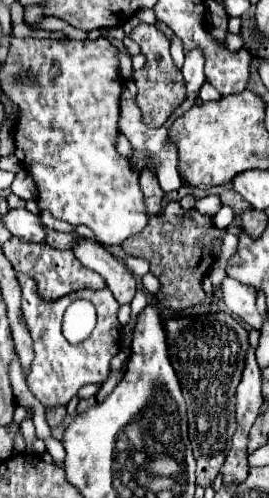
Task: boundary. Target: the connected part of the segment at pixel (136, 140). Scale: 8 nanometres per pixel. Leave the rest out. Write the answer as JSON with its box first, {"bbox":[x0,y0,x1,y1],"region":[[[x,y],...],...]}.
{"bbox":[119,83,193,193],"region":[[[125,83],[125,91],[123,91],[123,95],[121,95],[119,131],[129,139],[129,143],[131,143],[133,149],[135,149],[131,161],[133,161],[133,165],[135,165],[137,169],[143,169],[145,165],[149,165],[149,167],[157,173],[157,179],[159,179],[161,189],[163,189],[165,193],[175,191],[175,189],[183,187],[183,181],[181,177],[179,177],[179,173],[177,173],[177,145],[169,139],[169,129],[171,129],[171,125],[173,125],[173,119],[177,119],[179,115],[183,115],[183,113],[193,105],[193,99],[185,99],[185,101],[177,107],[177,111],[171,115],[171,119],[169,119],[165,125],[161,125],[161,127],[147,127],[147,123],[143,123],[143,117],[141,117],[141,111],[139,111],[139,107],[137,107],[135,97],[137,97],[137,87],[135,87],[135,83]]]}

